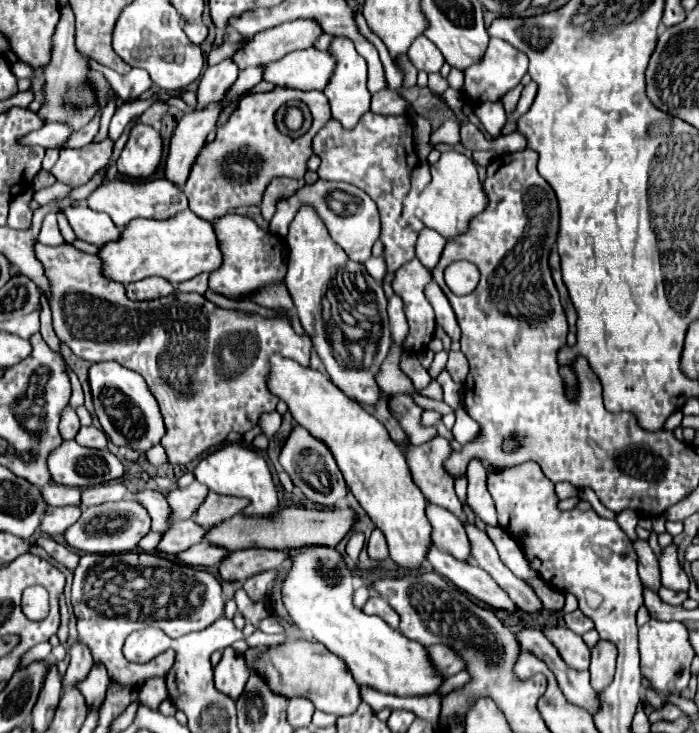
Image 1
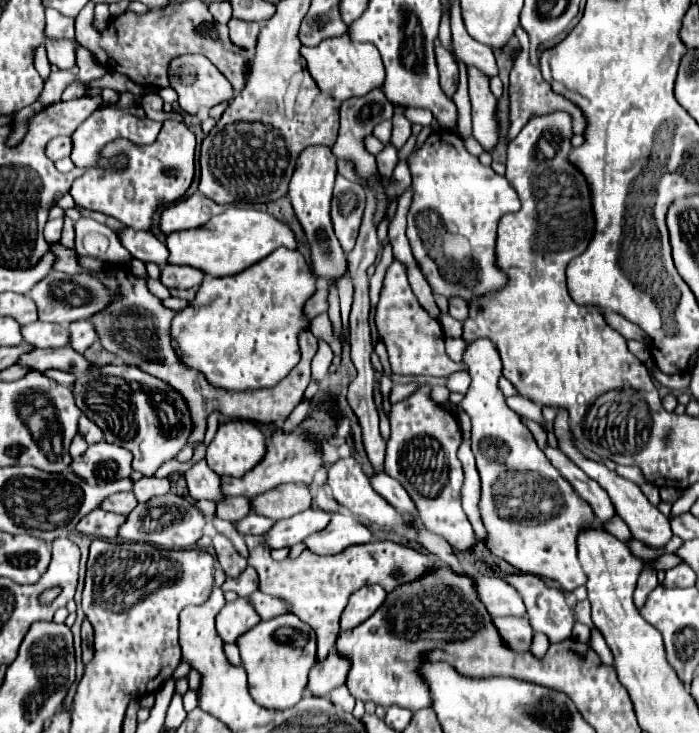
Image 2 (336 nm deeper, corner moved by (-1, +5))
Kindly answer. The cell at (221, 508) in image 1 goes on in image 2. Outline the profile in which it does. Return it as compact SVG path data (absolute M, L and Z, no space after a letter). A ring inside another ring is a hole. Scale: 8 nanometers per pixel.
M301 484L277 486L275 490L269 490L253 498L253 512L275 520L291 518L311 506L313 506L313 496L309 488Z

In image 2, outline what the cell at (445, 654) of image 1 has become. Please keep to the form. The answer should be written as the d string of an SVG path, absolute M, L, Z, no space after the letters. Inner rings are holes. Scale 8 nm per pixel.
M493 618L497 630L501 630L501 636L513 650L529 650L531 640L533 640L533 628L527 618Z

